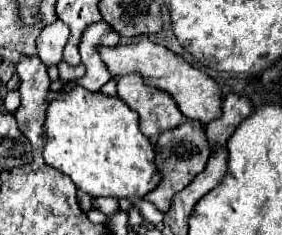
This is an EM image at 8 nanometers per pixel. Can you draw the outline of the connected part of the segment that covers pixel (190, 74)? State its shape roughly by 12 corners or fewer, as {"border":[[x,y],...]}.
{"border":[[149,40],[99,46],[115,78],[139,72],[185,118],[221,114],[219,84]]}

